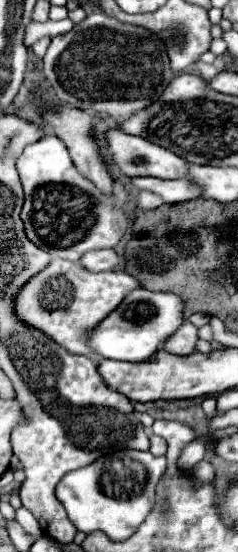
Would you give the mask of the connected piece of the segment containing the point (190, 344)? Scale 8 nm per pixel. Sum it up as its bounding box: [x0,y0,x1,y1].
[165,322,197,354]

